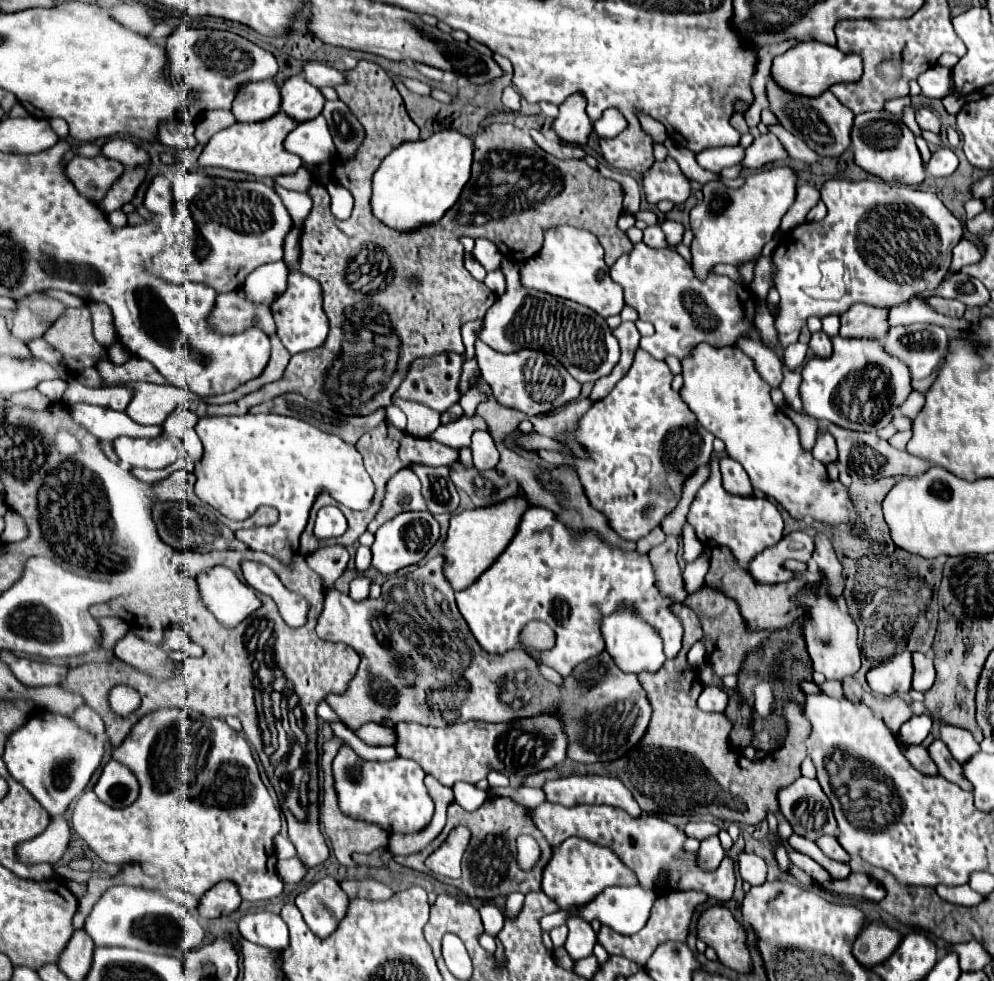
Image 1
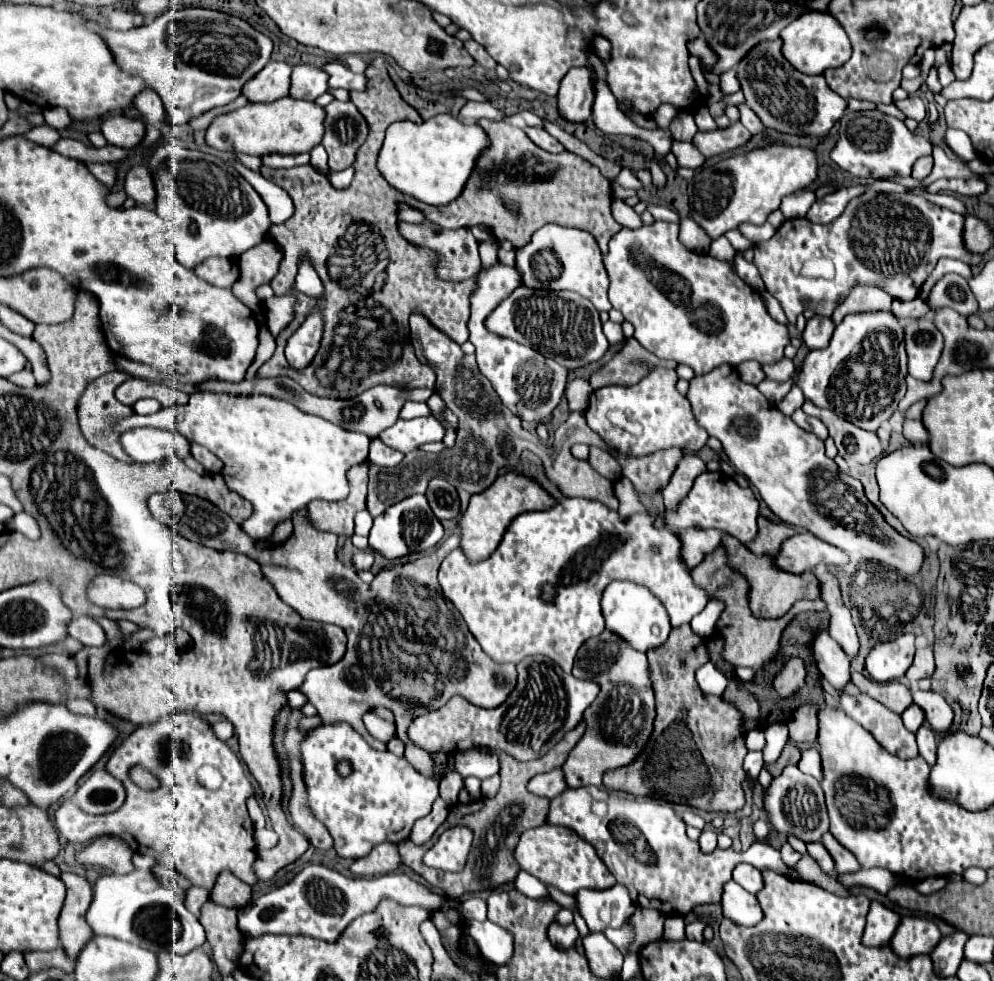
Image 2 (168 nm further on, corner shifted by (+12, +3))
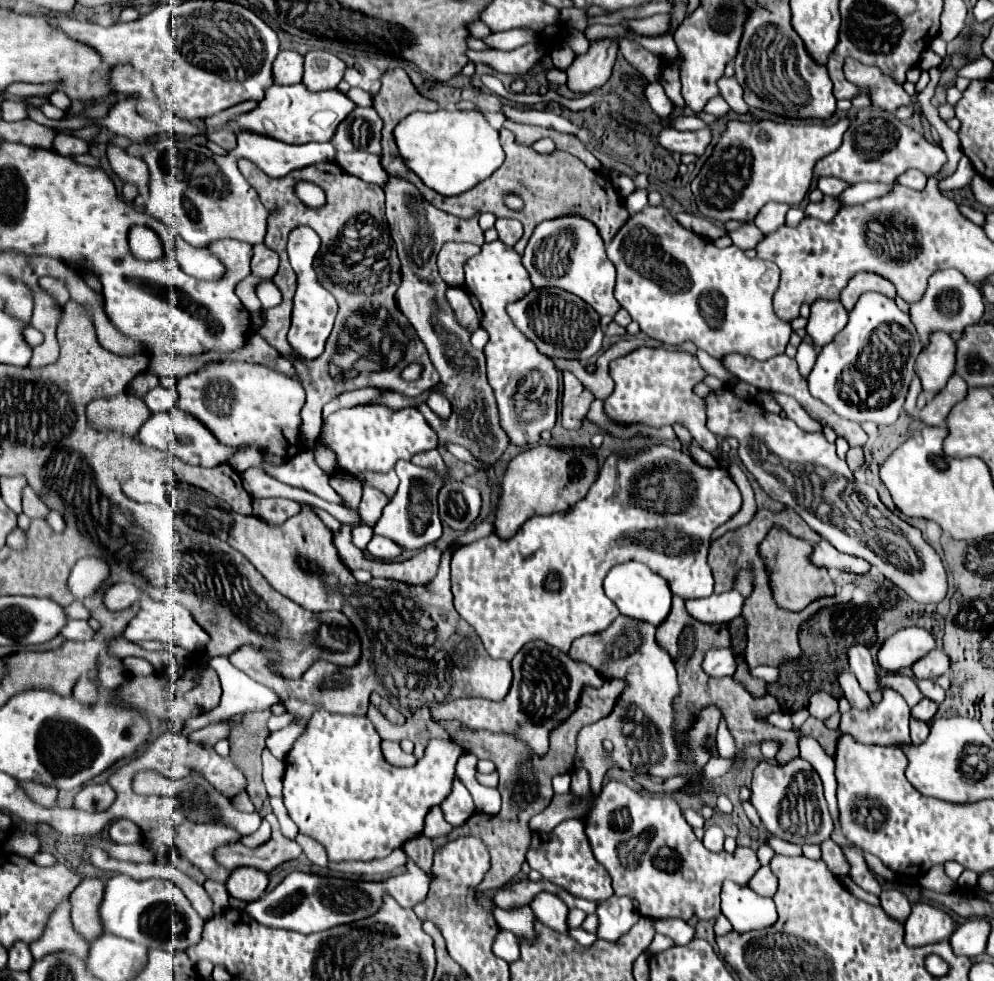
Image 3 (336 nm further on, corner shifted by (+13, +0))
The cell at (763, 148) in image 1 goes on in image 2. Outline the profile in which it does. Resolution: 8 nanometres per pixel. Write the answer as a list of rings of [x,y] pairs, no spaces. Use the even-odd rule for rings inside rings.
[[[735,123],[727,129],[713,129],[713,131],[697,131],[693,137],[693,145],[705,155],[705,157],[713,157],[717,153],[735,149],[739,145],[743,145],[747,139],[751,137],[751,133],[741,125]]]

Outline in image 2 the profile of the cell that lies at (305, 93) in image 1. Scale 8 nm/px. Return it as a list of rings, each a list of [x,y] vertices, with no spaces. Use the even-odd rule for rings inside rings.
[[[309,63],[295,65],[291,75],[289,95],[305,101],[315,101],[319,95],[323,95],[329,89],[327,81],[329,81],[329,75],[321,67],[309,65]]]

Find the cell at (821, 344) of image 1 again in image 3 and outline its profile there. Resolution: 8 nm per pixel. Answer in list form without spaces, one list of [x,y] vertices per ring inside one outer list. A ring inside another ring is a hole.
[[[818,300],[810,308],[810,318],[806,332],[814,346],[824,346],[834,340],[834,336],[846,326],[848,314],[840,302]]]

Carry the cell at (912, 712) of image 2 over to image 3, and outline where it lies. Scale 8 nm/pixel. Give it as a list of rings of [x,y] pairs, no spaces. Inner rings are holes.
[[[924,698],[924,700],[920,700],[914,708],[912,708],[912,718],[916,718],[916,720],[922,720],[922,722],[930,722],[930,718],[936,714],[936,710],[938,710],[938,704],[936,702],[932,702],[932,700],[928,700],[928,698]]]

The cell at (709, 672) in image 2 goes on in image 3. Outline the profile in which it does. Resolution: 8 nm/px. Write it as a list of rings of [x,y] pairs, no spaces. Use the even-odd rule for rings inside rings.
[[[722,648],[722,650],[708,650],[706,652],[706,658],[702,662],[702,668],[708,676],[714,676],[714,678],[726,678],[726,676],[732,676],[734,670],[736,670],[736,660],[734,660],[734,654],[730,648]]]

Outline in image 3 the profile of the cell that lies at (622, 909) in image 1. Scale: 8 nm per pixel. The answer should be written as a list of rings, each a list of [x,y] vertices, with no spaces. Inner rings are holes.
[[[610,896],[604,902],[598,902],[596,908],[598,930],[596,936],[602,940],[618,940],[624,932],[628,932],[638,922],[638,910],[632,900],[626,896]]]

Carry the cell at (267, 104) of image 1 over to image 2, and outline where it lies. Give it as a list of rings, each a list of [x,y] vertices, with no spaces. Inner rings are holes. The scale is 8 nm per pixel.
[[[271,61],[263,71],[259,71],[245,87],[243,95],[255,101],[275,101],[279,97],[289,95],[293,67],[285,61]]]

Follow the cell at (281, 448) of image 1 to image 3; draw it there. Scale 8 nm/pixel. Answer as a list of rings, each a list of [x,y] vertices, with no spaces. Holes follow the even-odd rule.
[[[220,362],[204,368],[202,372],[184,376],[178,382],[178,408],[182,412],[190,412],[196,420],[202,420],[210,432],[214,432],[216,440],[220,444],[226,444],[230,448],[254,448],[264,454],[274,454],[284,460],[294,458],[296,454],[304,452],[302,446],[302,402],[304,402],[304,388],[298,380],[278,374],[276,370],[254,366],[246,362]]]

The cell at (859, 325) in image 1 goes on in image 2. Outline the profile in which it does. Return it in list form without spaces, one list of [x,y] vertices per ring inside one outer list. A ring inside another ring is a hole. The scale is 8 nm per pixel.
[[[853,285],[845,301],[841,301],[833,313],[835,323],[843,321],[845,315],[855,311],[867,311],[867,309],[891,309],[893,297],[873,285]]]

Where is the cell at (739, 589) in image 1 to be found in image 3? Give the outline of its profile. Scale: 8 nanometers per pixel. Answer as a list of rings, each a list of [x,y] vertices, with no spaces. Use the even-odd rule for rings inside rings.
[[[774,526],[766,540],[760,544],[758,552],[766,564],[766,570],[770,570],[770,588],[774,592],[774,602],[778,604],[778,608],[784,608],[788,612],[800,612],[816,598],[834,594],[834,582],[830,580],[826,568],[814,568],[808,562],[810,550],[812,544],[806,544],[804,540],[790,536],[786,530],[778,526]]]

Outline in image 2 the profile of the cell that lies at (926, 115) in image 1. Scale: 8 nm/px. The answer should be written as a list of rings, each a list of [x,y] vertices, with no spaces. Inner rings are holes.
[[[907,97],[903,101],[895,101],[897,109],[903,111],[905,117],[913,117],[915,121],[923,121],[925,115],[927,115],[927,109],[925,109],[925,103],[921,97]]]

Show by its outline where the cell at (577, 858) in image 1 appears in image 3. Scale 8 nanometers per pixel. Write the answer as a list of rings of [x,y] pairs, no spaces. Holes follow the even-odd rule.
[[[580,818],[564,820],[552,832],[534,832],[530,848],[526,852],[526,862],[532,870],[540,872],[542,878],[554,882],[572,896],[596,902],[596,900],[606,900],[606,896],[614,894],[612,878],[606,872],[606,868],[594,858],[584,832],[584,820]]]

